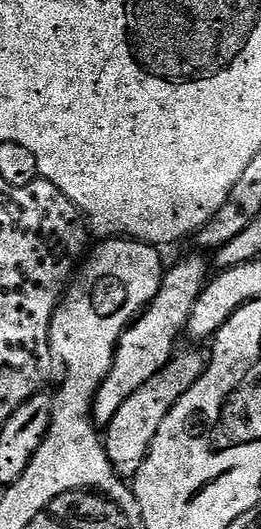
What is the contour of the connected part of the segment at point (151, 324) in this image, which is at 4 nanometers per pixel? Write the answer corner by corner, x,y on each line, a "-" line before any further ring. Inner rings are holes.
190,255
182,259
174,268
167,270
162,276
162,288
146,308
131,322
118,339
118,347
114,351
112,369
104,377
100,389
94,398
92,419
95,424
105,425
116,417
120,405
140,389
161,367
166,366
176,354
174,346
178,338
187,330
190,314
208,282
206,263
198,255

